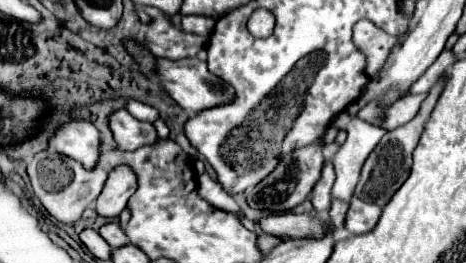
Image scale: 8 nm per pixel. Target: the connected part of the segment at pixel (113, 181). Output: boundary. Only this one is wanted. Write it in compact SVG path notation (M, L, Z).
M127 166L115 168L103 186L103 192L95 200L95 212L107 218L119 216L127 206L129 196L135 192L135 188L137 176L131 172L131 168Z

